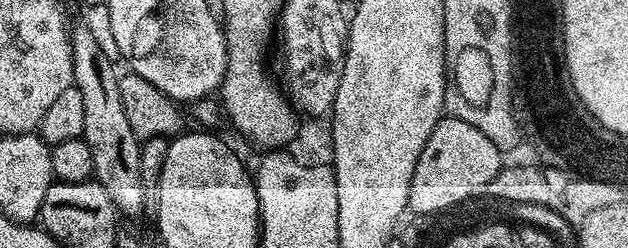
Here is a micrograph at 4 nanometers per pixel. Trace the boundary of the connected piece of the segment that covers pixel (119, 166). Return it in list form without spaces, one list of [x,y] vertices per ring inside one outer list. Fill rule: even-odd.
[[[77,24],[70,33],[72,39],[72,84],[78,91],[82,91],[82,105],[85,107],[86,123],[84,124],[84,142],[90,147],[90,155],[94,158],[94,177],[102,187],[106,187],[106,195],[114,203],[117,214],[136,217],[146,208],[144,199],[144,184],[142,183],[142,159],[140,158],[141,140],[130,131],[130,123],[126,120],[126,111],[122,111],[122,95],[118,95],[120,77],[114,66],[113,58],[108,57],[102,47],[98,47],[94,35],[83,25]]]

